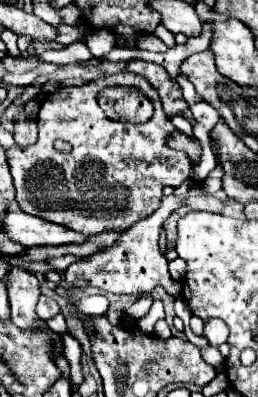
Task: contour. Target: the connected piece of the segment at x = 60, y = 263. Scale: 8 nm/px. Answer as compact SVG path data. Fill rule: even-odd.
M60 256L60 258L48 258L46 260L46 264L50 264L50 266L54 266L56 270L66 270L72 262L76 262L76 260L80 260L78 256Z

